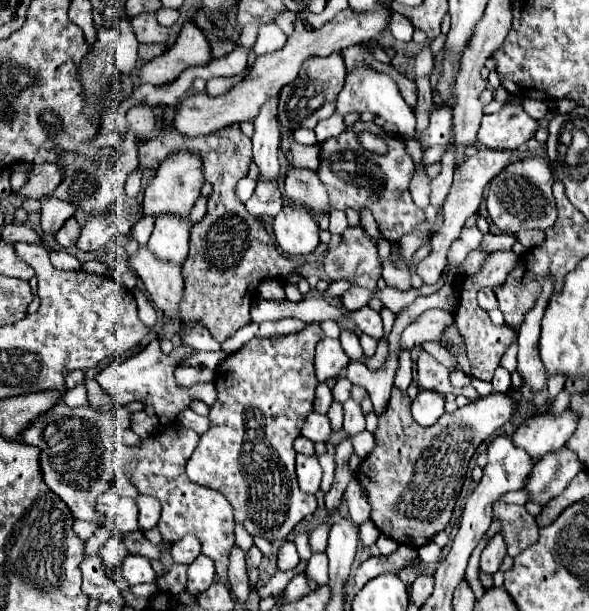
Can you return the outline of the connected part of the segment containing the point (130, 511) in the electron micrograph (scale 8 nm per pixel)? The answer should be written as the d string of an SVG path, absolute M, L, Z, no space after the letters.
M107 490L97 498L95 510L99 514L105 514L107 522L103 522L103 528L111 530L113 534L129 534L139 530L137 508L131 498L125 498L115 494L113 490Z

